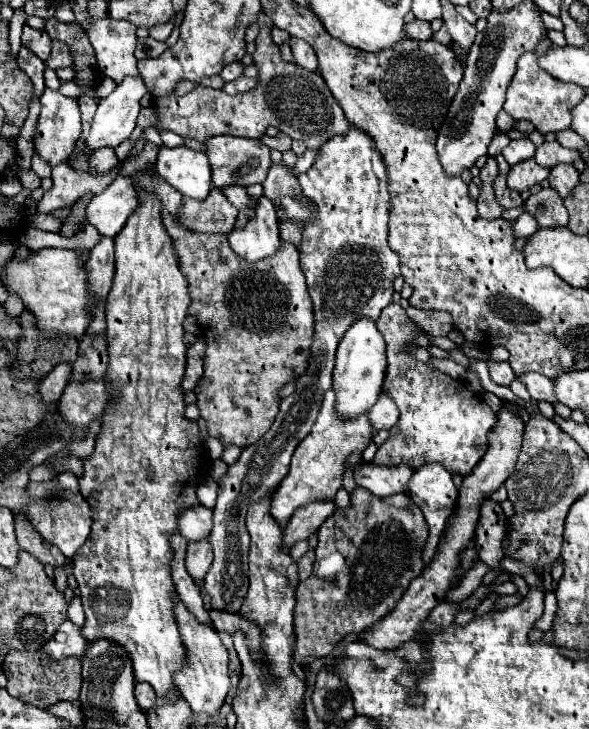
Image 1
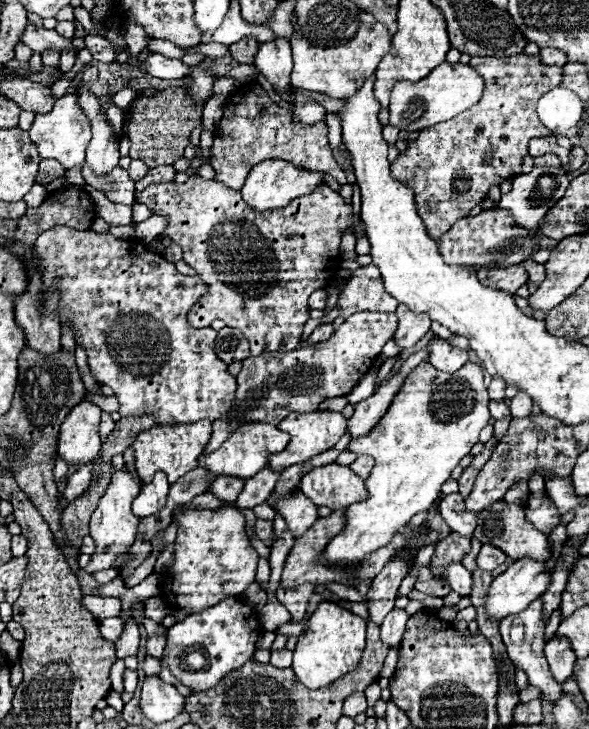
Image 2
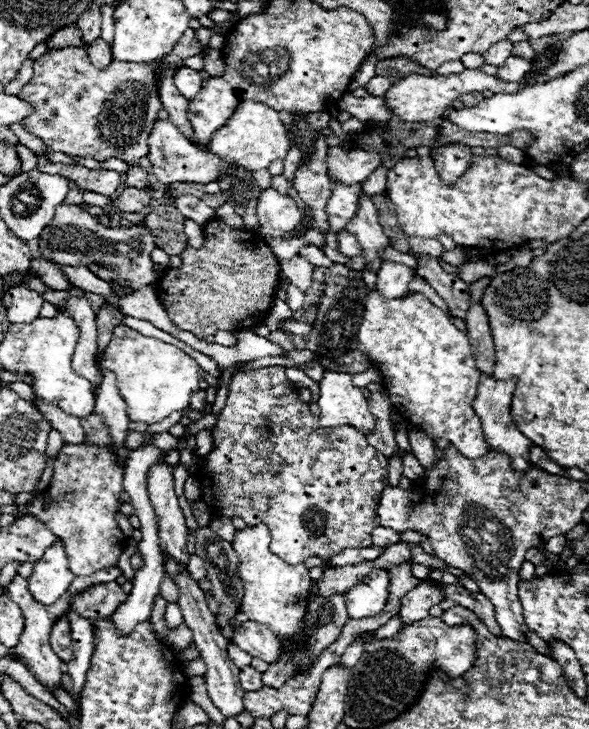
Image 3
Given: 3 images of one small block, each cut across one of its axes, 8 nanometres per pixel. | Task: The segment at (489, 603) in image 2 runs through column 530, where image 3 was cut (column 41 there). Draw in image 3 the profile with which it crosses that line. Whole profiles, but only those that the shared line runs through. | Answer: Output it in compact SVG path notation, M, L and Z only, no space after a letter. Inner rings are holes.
M58 538L52 548L46 550L44 558L34 564L34 572L28 578L32 596L38 602L54 604L72 584L74 574L68 570L68 558L64 552L64 542Z

